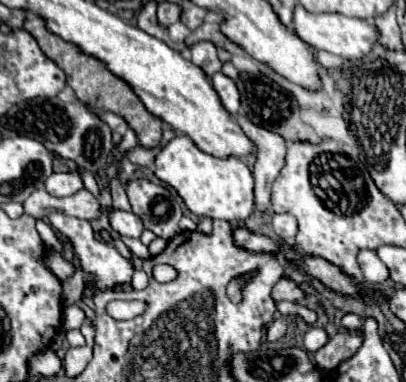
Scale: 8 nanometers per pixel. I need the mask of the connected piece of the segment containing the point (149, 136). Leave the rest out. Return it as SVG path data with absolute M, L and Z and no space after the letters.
M32 17L32 19L26 19L24 21L24 29L38 41L42 53L52 59L64 73L66 73L66 85L70 85L76 93L76 97L86 103L88 107L92 109L104 109L104 111L112 111L120 117L124 117L124 121L128 123L130 129L136 131L136 137L140 141L140 145L144 149L152 149L160 143L162 139L162 121L156 119L154 115L150 115L146 111L146 107L142 105L142 101L134 95L134 91L122 81L118 79L116 75L112 75L104 63L100 63L96 57L90 57L90 55L84 55L76 45L52 35L46 25L44 25L44 19L40 17Z

